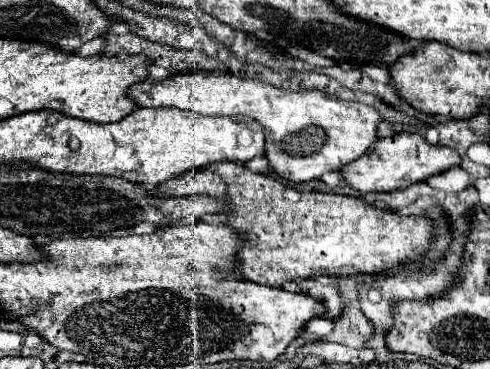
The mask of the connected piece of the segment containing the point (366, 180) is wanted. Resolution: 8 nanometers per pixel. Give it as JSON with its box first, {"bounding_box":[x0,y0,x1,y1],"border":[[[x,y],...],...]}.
{"bounding_box":[342,132,462,192],"border":[[[400,132],[400,134],[394,134],[392,138],[380,138],[374,144],[374,148],[370,148],[360,160],[354,160],[352,164],[348,164],[348,168],[342,168],[342,174],[344,174],[346,182],[356,190],[394,192],[394,190],[424,182],[430,176],[442,174],[454,166],[460,166],[460,162],[462,162],[462,158],[456,150],[440,146],[440,144],[430,144],[420,134]]]}

